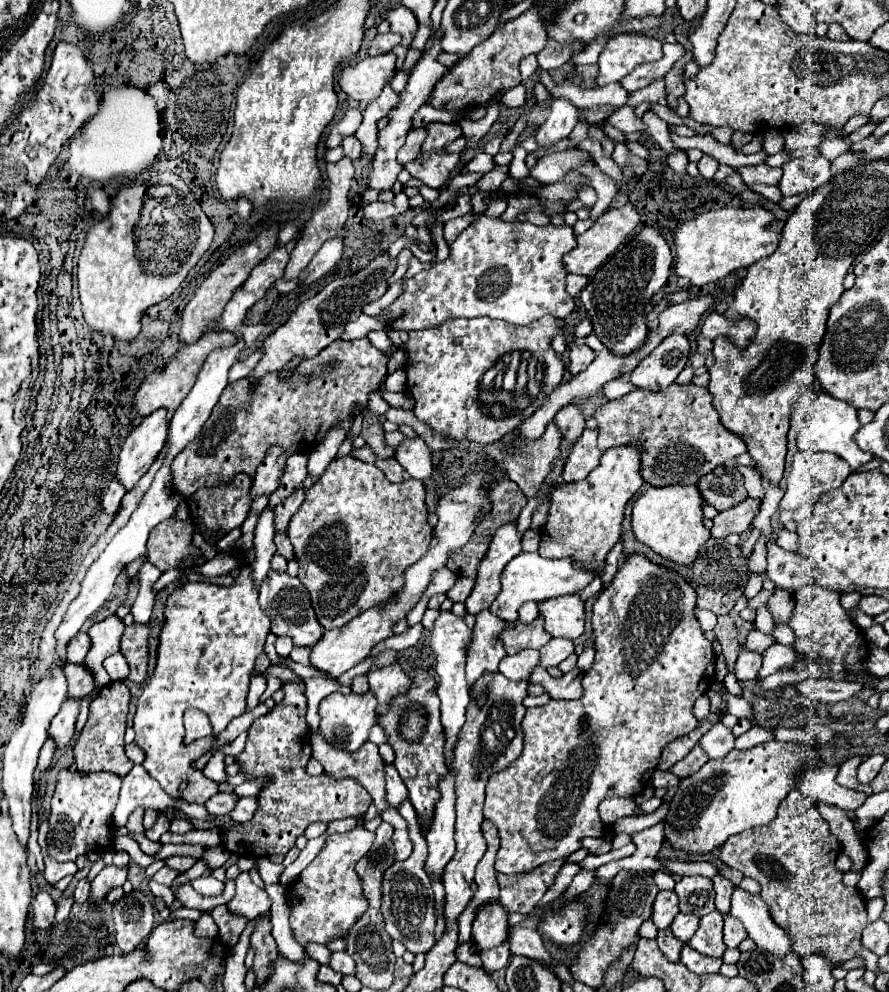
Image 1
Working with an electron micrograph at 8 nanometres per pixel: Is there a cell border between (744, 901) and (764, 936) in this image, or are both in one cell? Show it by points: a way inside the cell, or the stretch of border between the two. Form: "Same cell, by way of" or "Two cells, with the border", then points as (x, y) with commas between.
Same cell, by way of (752, 919)

